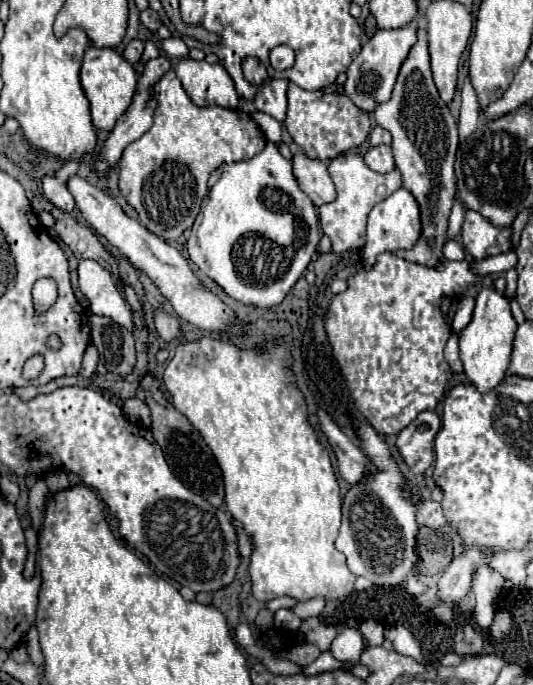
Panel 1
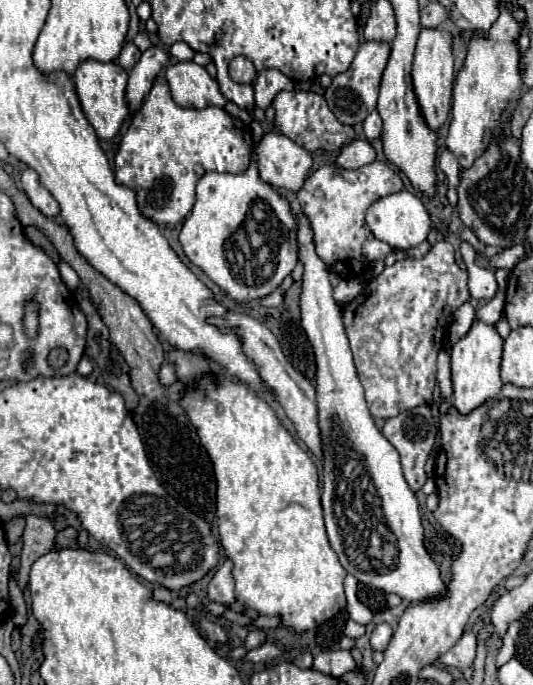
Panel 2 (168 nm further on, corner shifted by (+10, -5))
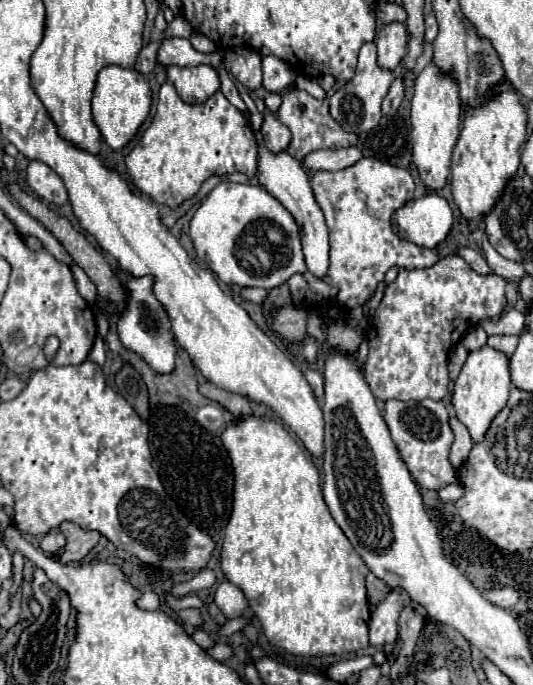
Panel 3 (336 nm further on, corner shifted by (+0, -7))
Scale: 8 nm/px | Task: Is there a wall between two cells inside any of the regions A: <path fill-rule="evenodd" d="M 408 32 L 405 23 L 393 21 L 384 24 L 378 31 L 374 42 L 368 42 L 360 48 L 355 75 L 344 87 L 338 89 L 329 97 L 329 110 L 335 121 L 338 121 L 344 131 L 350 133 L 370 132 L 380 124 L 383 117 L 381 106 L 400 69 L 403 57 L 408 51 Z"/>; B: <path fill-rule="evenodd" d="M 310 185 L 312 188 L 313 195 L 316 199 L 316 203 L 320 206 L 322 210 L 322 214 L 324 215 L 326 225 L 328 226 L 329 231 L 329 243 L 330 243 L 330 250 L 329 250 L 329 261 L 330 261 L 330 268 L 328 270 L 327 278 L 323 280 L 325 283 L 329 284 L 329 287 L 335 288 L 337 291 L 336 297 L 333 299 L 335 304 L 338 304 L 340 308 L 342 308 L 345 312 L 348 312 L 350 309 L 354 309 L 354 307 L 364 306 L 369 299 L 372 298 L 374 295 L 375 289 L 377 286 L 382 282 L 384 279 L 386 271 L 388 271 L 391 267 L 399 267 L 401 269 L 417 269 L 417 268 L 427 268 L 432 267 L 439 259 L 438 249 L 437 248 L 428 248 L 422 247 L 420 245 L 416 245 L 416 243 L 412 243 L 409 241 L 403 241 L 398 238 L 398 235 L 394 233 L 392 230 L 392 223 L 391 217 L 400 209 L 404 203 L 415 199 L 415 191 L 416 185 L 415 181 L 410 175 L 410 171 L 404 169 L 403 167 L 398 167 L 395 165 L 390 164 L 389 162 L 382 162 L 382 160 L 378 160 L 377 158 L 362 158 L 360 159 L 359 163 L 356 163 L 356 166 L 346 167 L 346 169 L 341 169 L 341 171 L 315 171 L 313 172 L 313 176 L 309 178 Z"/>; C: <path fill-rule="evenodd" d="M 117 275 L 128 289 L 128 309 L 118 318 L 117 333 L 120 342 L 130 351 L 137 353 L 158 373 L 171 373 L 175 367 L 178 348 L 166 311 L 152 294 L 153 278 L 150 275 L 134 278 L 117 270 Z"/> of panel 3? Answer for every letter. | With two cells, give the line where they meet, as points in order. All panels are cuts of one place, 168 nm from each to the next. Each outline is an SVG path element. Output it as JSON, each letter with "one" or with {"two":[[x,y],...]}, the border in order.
{"A":{"two":[[374,42],[377,62],[385,68],[396,71]]},"B":"one","C":"one"}

